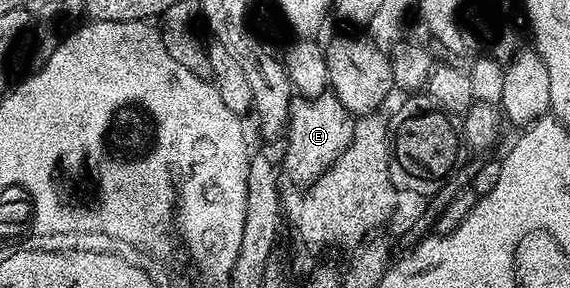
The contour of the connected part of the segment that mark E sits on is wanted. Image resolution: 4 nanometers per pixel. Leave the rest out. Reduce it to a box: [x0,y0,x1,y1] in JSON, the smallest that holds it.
[281,93,355,189]

